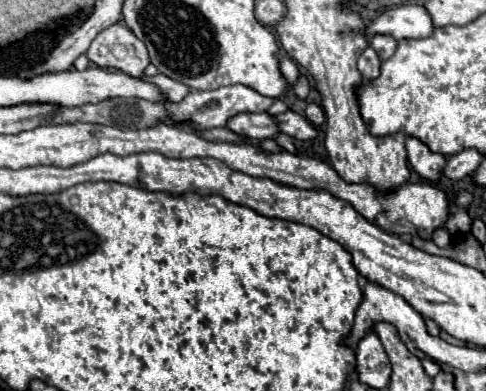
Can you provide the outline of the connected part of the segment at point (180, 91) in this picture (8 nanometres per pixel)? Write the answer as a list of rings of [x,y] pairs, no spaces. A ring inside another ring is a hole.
[[[156,75],[152,79],[146,77],[146,81],[154,81],[162,89],[162,93],[166,93],[168,101],[180,101],[190,91],[190,89],[186,89],[186,85],[182,85],[180,81],[174,81],[174,79],[166,77],[166,75]]]

